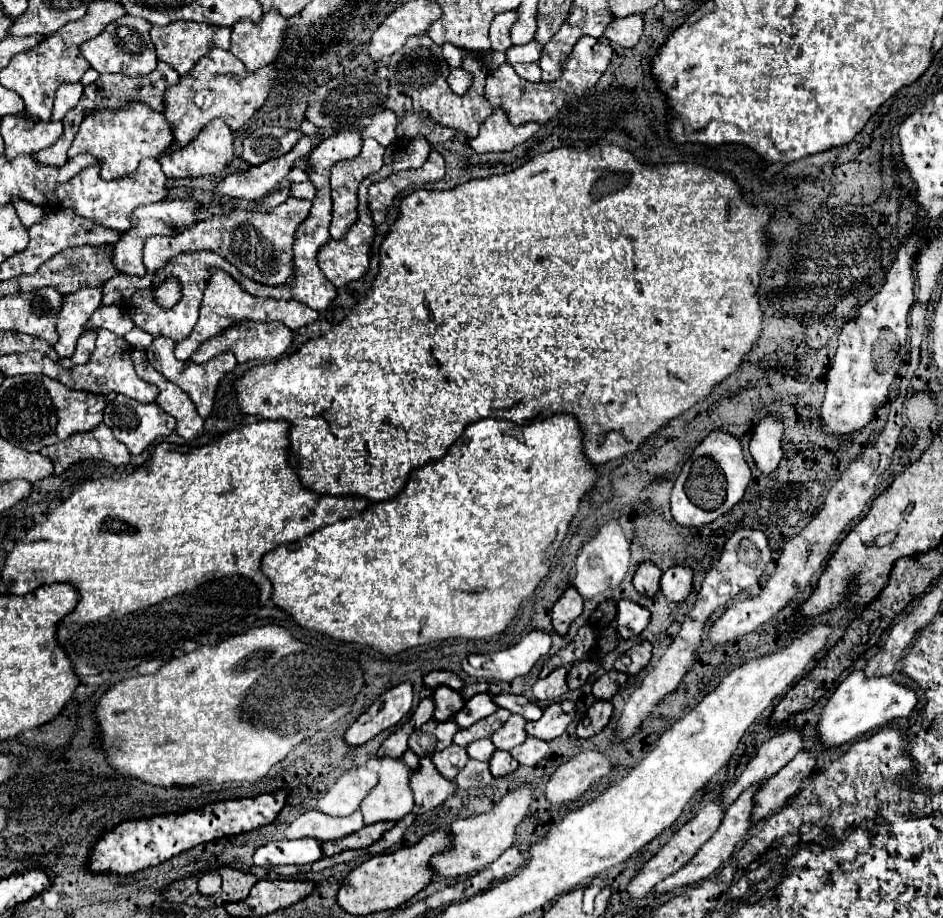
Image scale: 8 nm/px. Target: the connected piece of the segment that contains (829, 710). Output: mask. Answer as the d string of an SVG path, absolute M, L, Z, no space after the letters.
M862 671L850 673L830 695L828 703L820 711L816 723L816 739L822 749L834 749L844 743L850 743L872 729L880 729L894 719L908 717L916 705L916 693L910 687L898 685L890 677L864 677Z

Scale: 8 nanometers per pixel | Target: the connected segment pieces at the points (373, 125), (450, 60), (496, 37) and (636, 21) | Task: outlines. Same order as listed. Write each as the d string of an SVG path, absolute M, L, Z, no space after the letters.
M384 109L380 115L372 117L370 125L360 125L360 129L364 129L364 139L372 137L382 147L386 147L388 143L392 143L396 139L396 125L398 125L396 113Z
M444 43L442 45L442 51L444 51L444 57L446 57L446 63L450 65L450 67L462 67L462 63L464 63L464 59L470 55L466 49L460 49L460 47L456 47L456 45L452 45L452 43Z
M508 11L508 13L500 13L494 17L492 25L490 25L490 41L492 41L492 49L494 51L506 51L508 47L512 47L510 41L510 27L512 23L518 19L516 11Z
M632 15L624 19L616 19L604 31L604 37L612 41L614 47L634 47L642 35L642 15Z

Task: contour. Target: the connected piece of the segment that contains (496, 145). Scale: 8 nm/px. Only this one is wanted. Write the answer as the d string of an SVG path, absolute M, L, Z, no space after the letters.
M496 111L484 121L484 125L480 127L480 135L468 141L468 145L476 153L504 153L530 139L538 129L538 123L524 123L520 127L514 127L504 117L504 111Z

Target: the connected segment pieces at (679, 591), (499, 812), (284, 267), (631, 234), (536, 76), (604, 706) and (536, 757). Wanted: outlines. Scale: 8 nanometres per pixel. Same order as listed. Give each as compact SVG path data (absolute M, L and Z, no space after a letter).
M672 567L662 575L660 589L672 603L682 603L692 591L692 571L686 567Z
M522 785L520 789L508 793L500 803L492 807L492 811L468 819L456 819L448 825L450 835L450 849L432 855L428 867L438 877L460 877L466 873L476 873L490 863L494 863L514 841L514 829L528 813L532 803L532 785Z
M290 197L284 201L284 205L272 209L272 213L254 213L254 211L234 211L230 215L214 215L210 219L204 219L196 223L192 229L184 229L184 233L172 235L172 237L148 237L144 245L144 263L148 267L148 273L142 278L129 278L126 274L119 274L108 279L102 287L104 297L102 305L118 305L124 307L138 289L148 289L152 283L152 277L158 269L162 269L172 257L180 253L194 253L194 251L214 251L222 255L226 261L230 261L242 275L248 279L262 283L262 285L282 285L292 277L292 257L294 257L294 233L298 225L308 217L312 207L312 201Z
M604 145L604 147L590 147L584 151L576 151L576 149L568 149L568 147L558 147L552 149L548 153L540 153L534 159L530 159L526 165L518 167L516 171L510 171L506 175L496 175L496 177L486 177L486 179L472 179L468 183L462 183L450 191L414 191L410 195L406 195L402 199L400 205L400 217L396 219L396 223L390 227L390 233L386 235L382 247L380 247L380 271L378 277L370 289L370 293L366 295L364 301L356 303L354 309L346 315L346 319L336 325L326 337L320 339L310 339L308 343L304 343L294 355L288 355L280 361L272 361L272 363L264 363L258 365L254 369L250 369L242 379L238 379L236 383L236 401L240 405L240 409L246 415L262 415L264 419L286 419L292 423L290 427L290 443L292 443L292 451L290 451L290 461L292 465L296 465L296 473L302 479L302 485L316 491L316 493L330 493L330 495L360 495L366 497L370 501L384 501L384 499L392 499L396 493L400 493L408 479L410 473L426 463L438 461L446 455L448 447L462 435L462 431L480 419L508 419L514 423L530 423L530 421L538 421L544 419L550 413L570 413L578 417L578 423L584 431L584 453L586 457L592 461L592 465L604 465L606 461L618 459L622 455L634 453L638 451L654 433L658 433L658 429L666 427L670 419L682 415L686 409L690 409L692 405L696 405L698 401L706 399L710 395L710 391L722 383L726 377L730 377L732 373L738 371L738 367L742 365L744 357L754 349L754 345L758 343L760 335L762 335L762 313L764 307L760 305L758 299L758 287L762 281L762 263L770 257L770 239L766 235L766 227L772 221L776 209L772 205L766 203L750 203L746 199L746 195L740 191L740 187L736 185L736 181L728 175L728 173L718 173L714 169L696 165L696 163L670 163L670 165L646 165L640 163L630 151L618 147L618 145Z
M520 63L520 65L516 65L514 67L516 69L516 73L522 77L522 79L526 79L526 81L530 81L530 83L540 83L540 67L538 65L524 65L524 63Z
M596 701L592 707L588 707L588 711L584 713L584 719L578 721L576 735L586 739L586 737L600 733L608 725L610 715L612 715L612 703L610 701Z
M526 739L522 745L514 747L510 755L520 763L520 765L536 765L546 753L548 753L548 743L546 741L536 741L536 739Z

